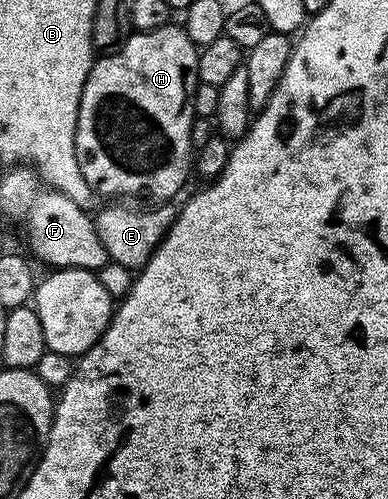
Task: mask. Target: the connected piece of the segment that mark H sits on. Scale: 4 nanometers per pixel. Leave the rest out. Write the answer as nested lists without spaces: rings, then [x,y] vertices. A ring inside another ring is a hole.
[[[171,22],[160,26],[160,30],[151,32],[134,32],[119,48],[115,48],[109,54],[102,54],[95,59],[90,67],[88,78],[84,82],[84,90],[80,94],[80,110],[76,122],[76,134],[74,135],[74,149],[76,150],[76,162],[80,162],[80,174],[84,174],[84,182],[99,197],[126,198],[131,196],[134,202],[170,202],[170,199],[181,190],[192,176],[192,126],[196,119],[194,115],[194,90],[198,87],[198,53],[199,45],[192,42],[192,38],[186,33],[181,23]]]

